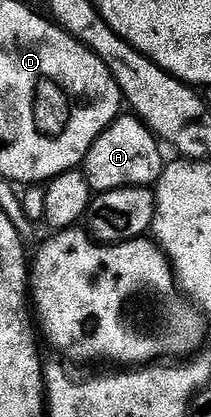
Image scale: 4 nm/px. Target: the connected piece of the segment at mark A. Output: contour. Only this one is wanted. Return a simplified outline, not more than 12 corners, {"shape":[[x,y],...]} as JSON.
{"shape":[[121,115],[96,137],[82,172],[96,193],[152,187],[161,142]]}

